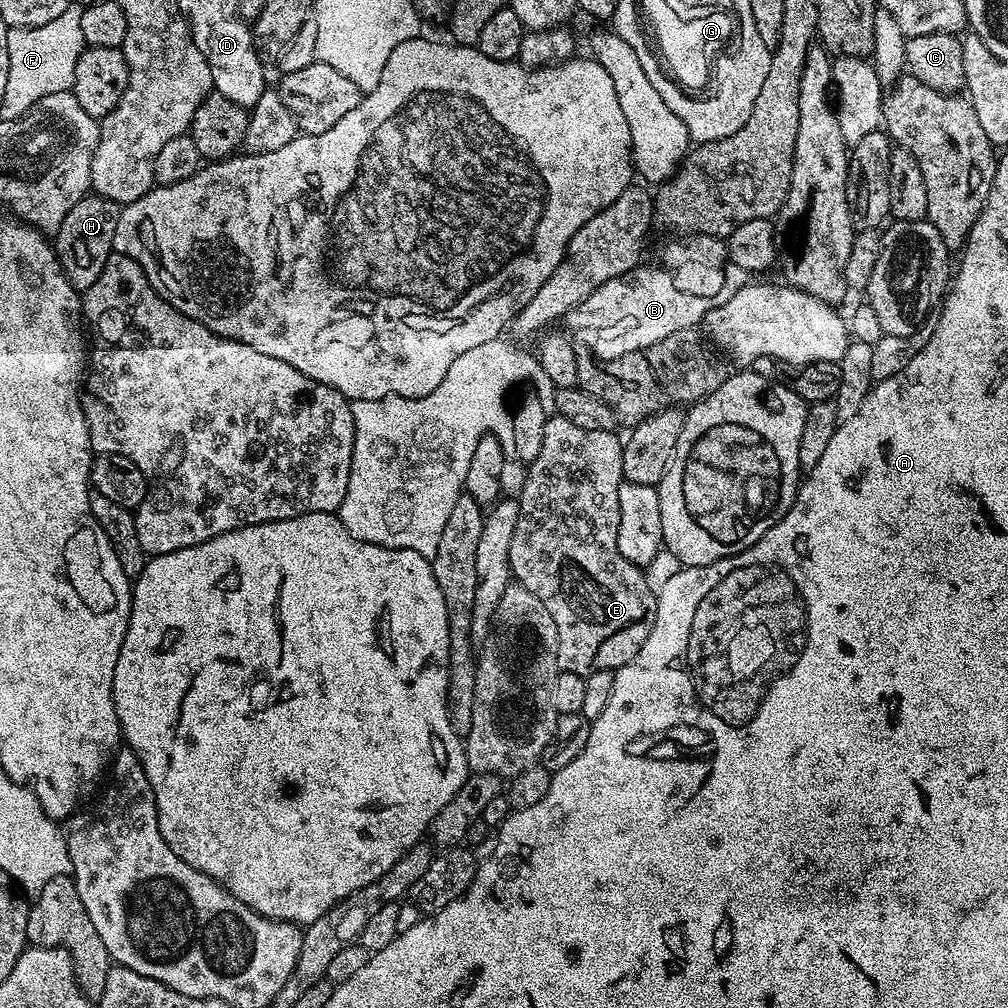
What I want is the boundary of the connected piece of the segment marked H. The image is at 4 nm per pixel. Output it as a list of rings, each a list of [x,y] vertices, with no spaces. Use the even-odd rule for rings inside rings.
[[[89,194],[84,196],[62,218],[62,226],[54,233],[56,260],[62,266],[64,277],[81,294],[88,292],[94,282],[98,282],[98,274],[106,266],[106,262],[114,255],[112,243],[114,230],[118,230],[118,218],[121,205],[115,204],[110,198]]]

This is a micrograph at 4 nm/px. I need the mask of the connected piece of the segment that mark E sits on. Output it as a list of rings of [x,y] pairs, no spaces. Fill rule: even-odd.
[[[559,414],[549,415],[546,426],[542,430],[542,450],[538,450],[538,458],[534,458],[532,463],[527,465],[526,472],[528,477],[524,480],[524,485],[520,488],[518,499],[520,509],[518,510],[518,526],[514,526],[514,539],[510,541],[510,566],[515,583],[526,586],[526,590],[530,590],[530,594],[534,594],[534,598],[538,598],[542,602],[542,606],[546,606],[546,610],[550,610],[550,618],[554,618],[554,626],[558,630],[558,666],[561,672],[569,672],[570,674],[578,674],[579,676],[589,676],[595,672],[611,672],[629,664],[638,654],[638,650],[642,650],[642,642],[646,642],[646,638],[650,638],[650,630],[654,626],[654,618],[656,617],[656,597],[657,593],[650,590],[650,586],[644,577],[644,568],[641,565],[630,562],[626,558],[622,558],[622,550],[618,550],[618,522],[620,521],[620,507],[618,506],[618,490],[621,484],[625,483],[624,471],[622,470],[622,450],[624,449],[621,437],[616,437],[615,431],[606,430],[584,430],[579,426],[568,421],[566,417]]]

